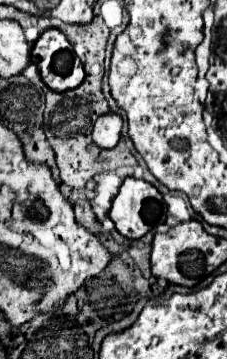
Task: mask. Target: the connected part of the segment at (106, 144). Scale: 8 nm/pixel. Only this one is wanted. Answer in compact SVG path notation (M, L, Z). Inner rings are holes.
M108 111L104 115L98 115L94 129L92 129L92 139L98 147L102 149L110 149L118 143L120 139L120 131L122 131L122 117L120 113Z

